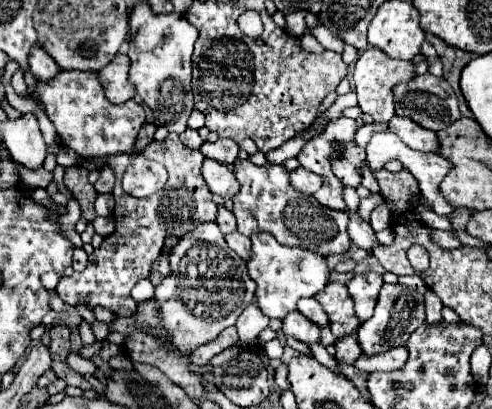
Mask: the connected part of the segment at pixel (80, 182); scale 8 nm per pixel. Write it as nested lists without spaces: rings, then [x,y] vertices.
[[[70,166],[66,168],[64,174],[64,184],[68,188],[68,192],[78,200],[80,208],[82,208],[82,216],[92,222],[96,218],[94,212],[94,200],[98,196],[98,192],[94,190],[94,186],[88,182],[88,170],[80,168],[80,166]]]

